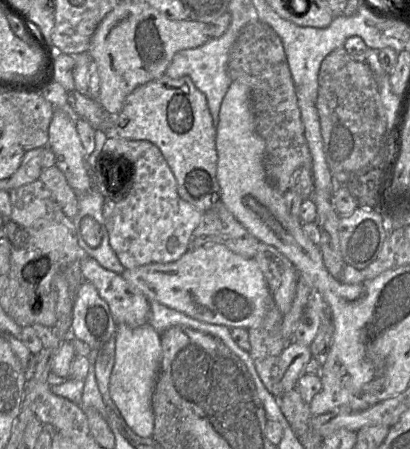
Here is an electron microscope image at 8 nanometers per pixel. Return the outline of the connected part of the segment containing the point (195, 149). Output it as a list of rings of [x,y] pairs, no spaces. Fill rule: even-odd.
[[[163,75],[134,89],[126,97],[121,112],[115,117],[115,131],[120,138],[146,140],[157,146],[175,176],[179,196],[197,210],[204,213],[220,200],[220,188],[216,179],[216,128],[213,126],[204,94],[189,77],[171,79]]]

